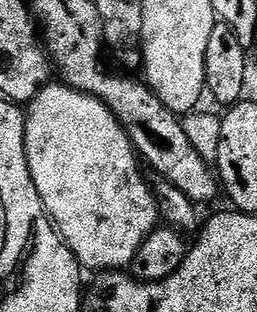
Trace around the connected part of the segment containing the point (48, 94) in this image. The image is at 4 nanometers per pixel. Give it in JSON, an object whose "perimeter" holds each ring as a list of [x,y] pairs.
{"perimeter":[[[51,83],[45,85],[32,100],[25,106],[26,130],[24,131],[24,151],[28,159],[28,171],[32,175],[32,183],[36,183],[36,191],[42,200],[42,208],[46,211],[46,216],[62,236],[62,242],[70,248],[74,258],[83,270],[98,269],[97,271],[122,271],[130,264],[130,260],[136,255],[140,243],[148,239],[148,235],[153,229],[159,228],[160,218],[158,214],[157,199],[154,197],[154,190],[151,182],[142,178],[142,173],[138,170],[140,158],[134,145],[128,139],[124,127],[116,119],[116,115],[100,99],[96,99],[87,93],[81,93],[79,89],[71,89],[65,83]]]}

